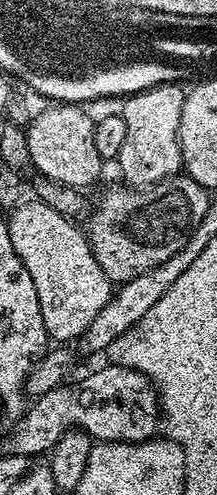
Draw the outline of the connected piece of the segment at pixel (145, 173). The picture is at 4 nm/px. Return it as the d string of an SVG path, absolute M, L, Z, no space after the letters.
M180 83L159 84L130 95L124 101L126 104L119 108L119 115L127 122L127 142L123 142L123 150L119 150L115 167L121 171L121 176L125 179L122 181L126 185L134 188L151 188L160 180L165 180L168 176L178 175L182 171L179 120L183 114L185 94L186 89Z

